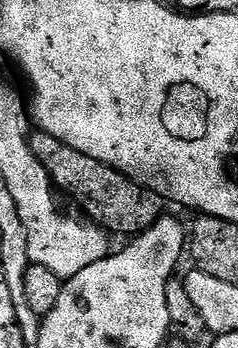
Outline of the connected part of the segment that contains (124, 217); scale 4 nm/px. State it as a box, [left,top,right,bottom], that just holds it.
[30,130,166,238]

